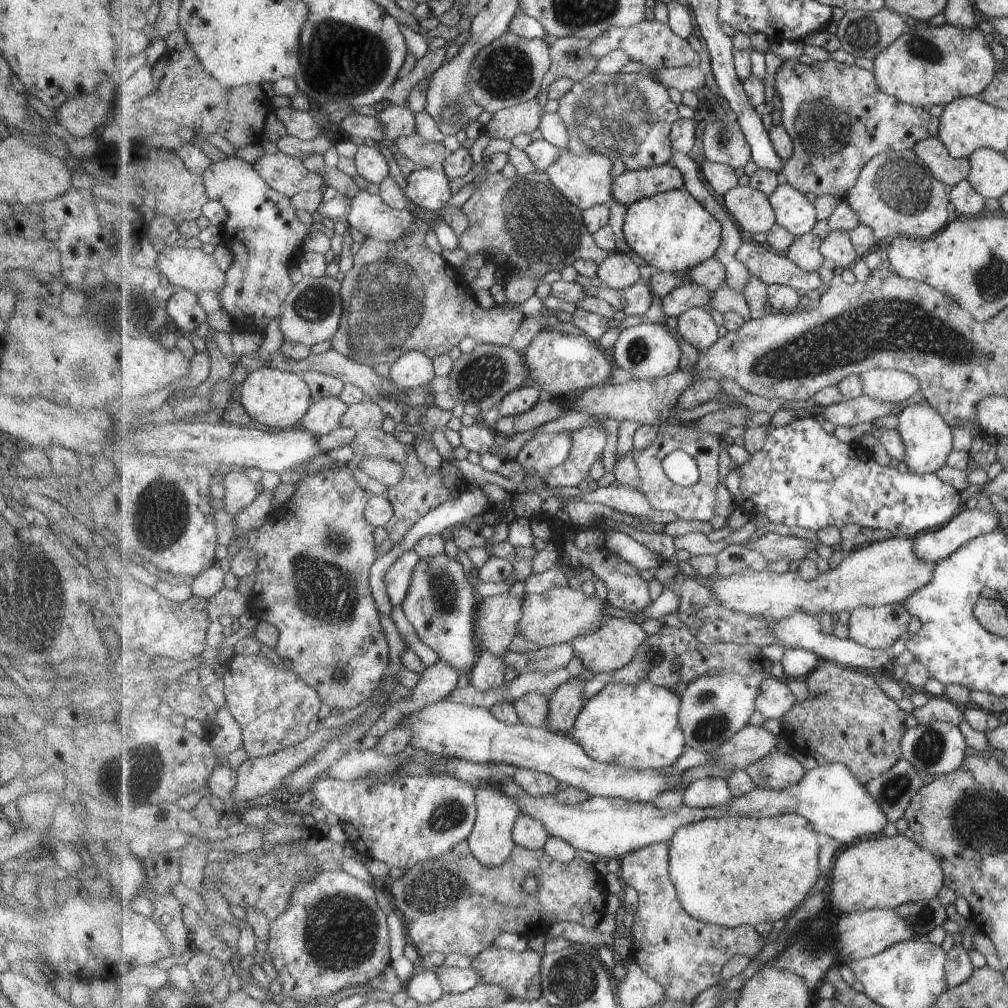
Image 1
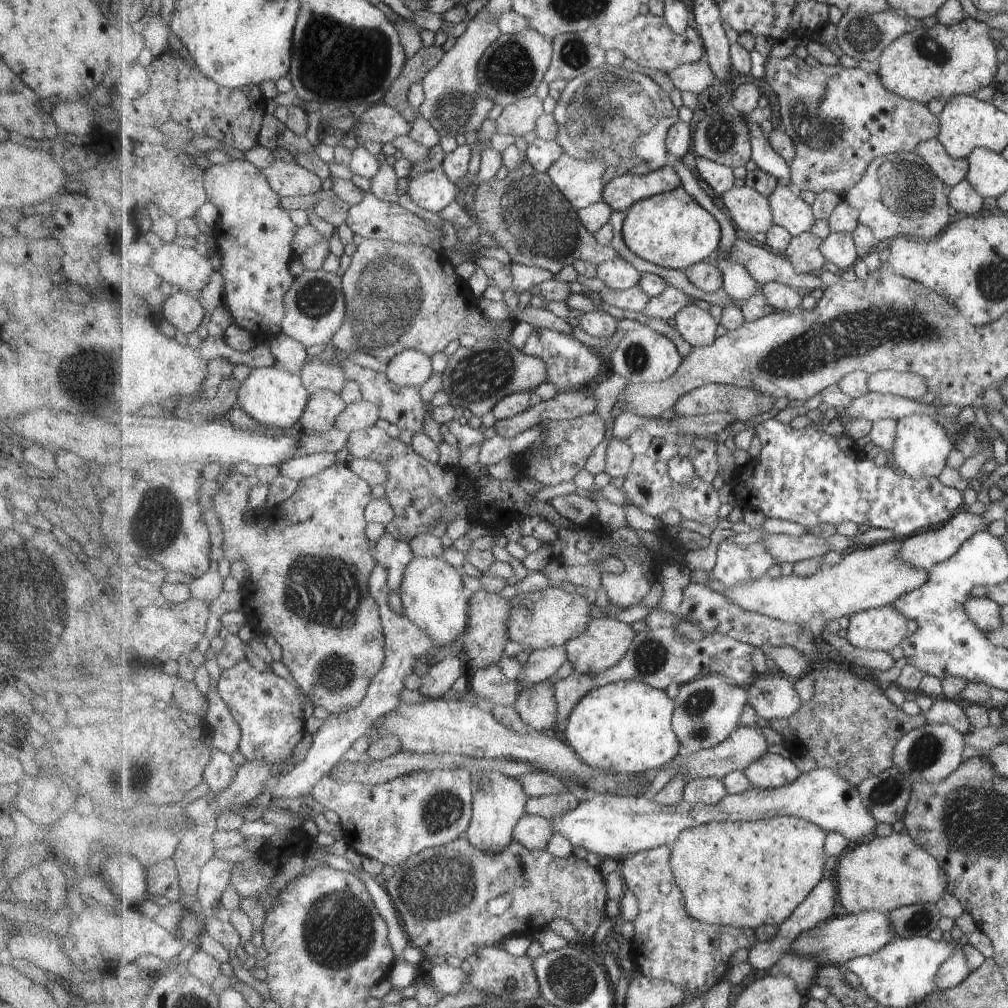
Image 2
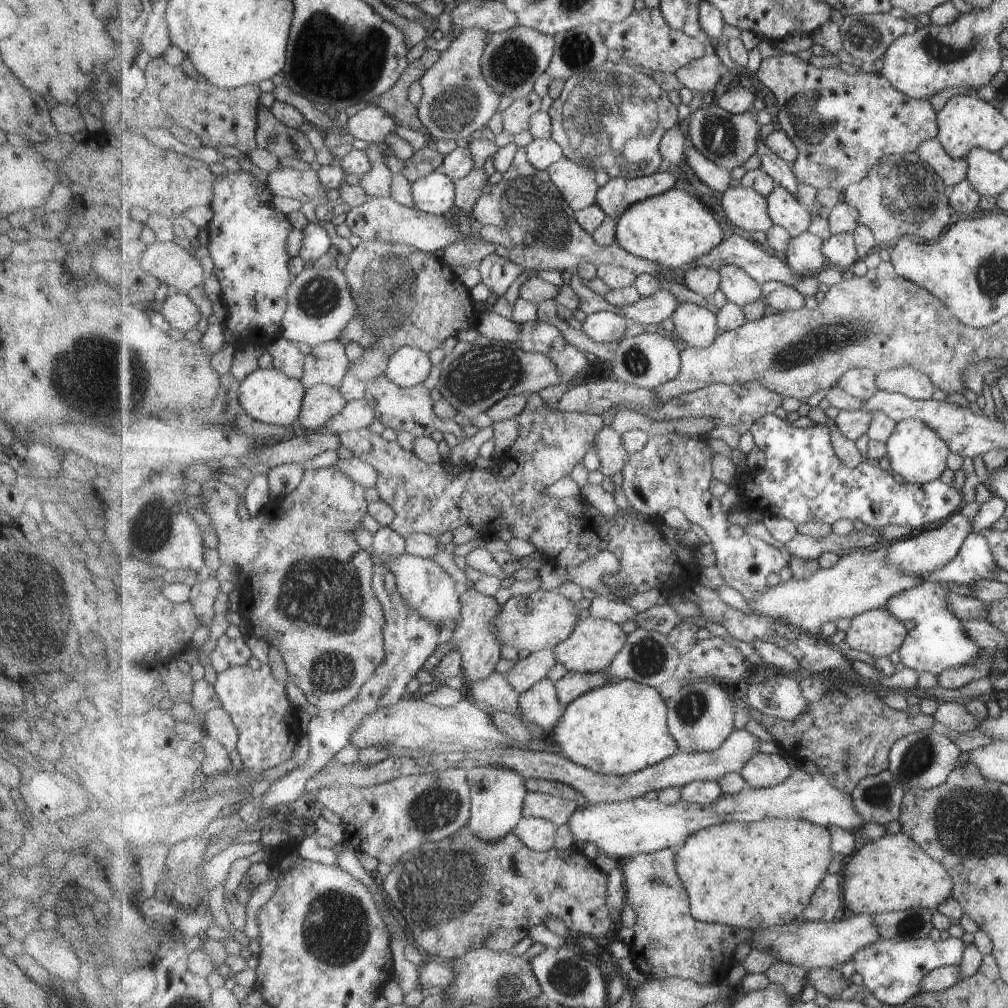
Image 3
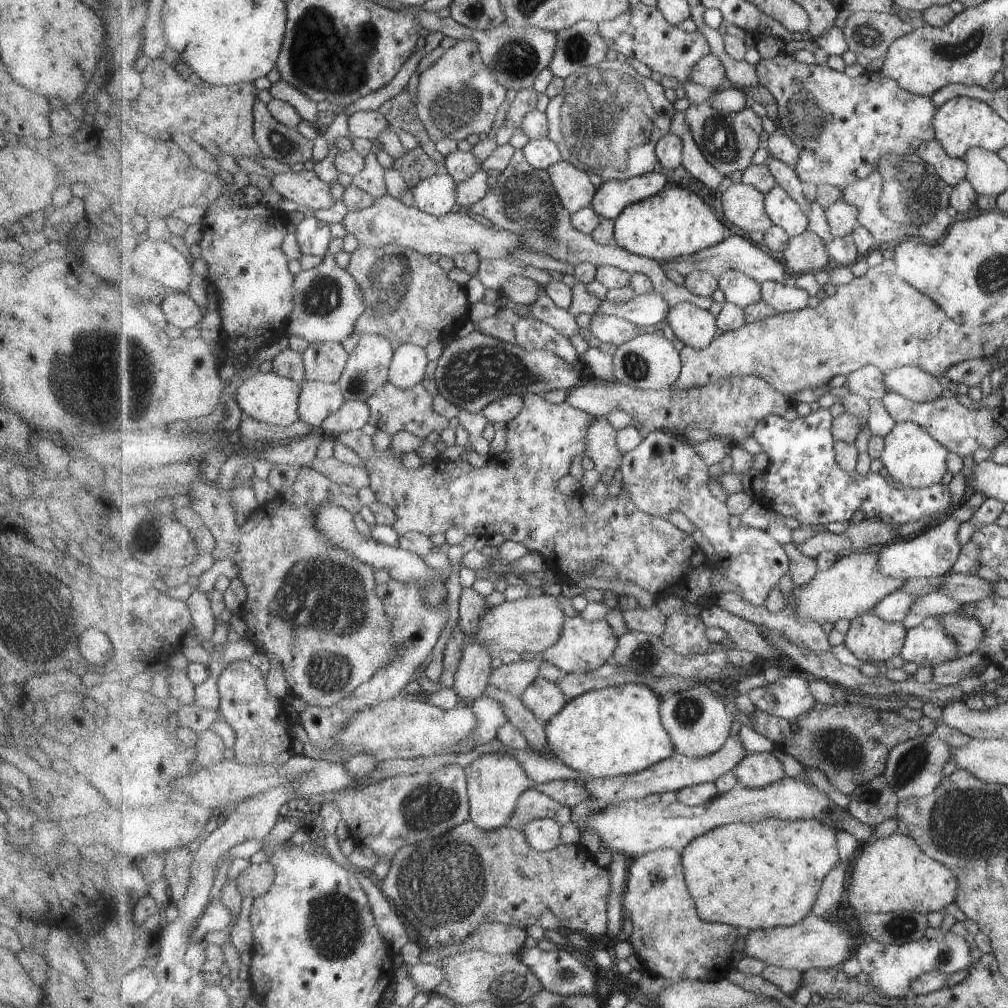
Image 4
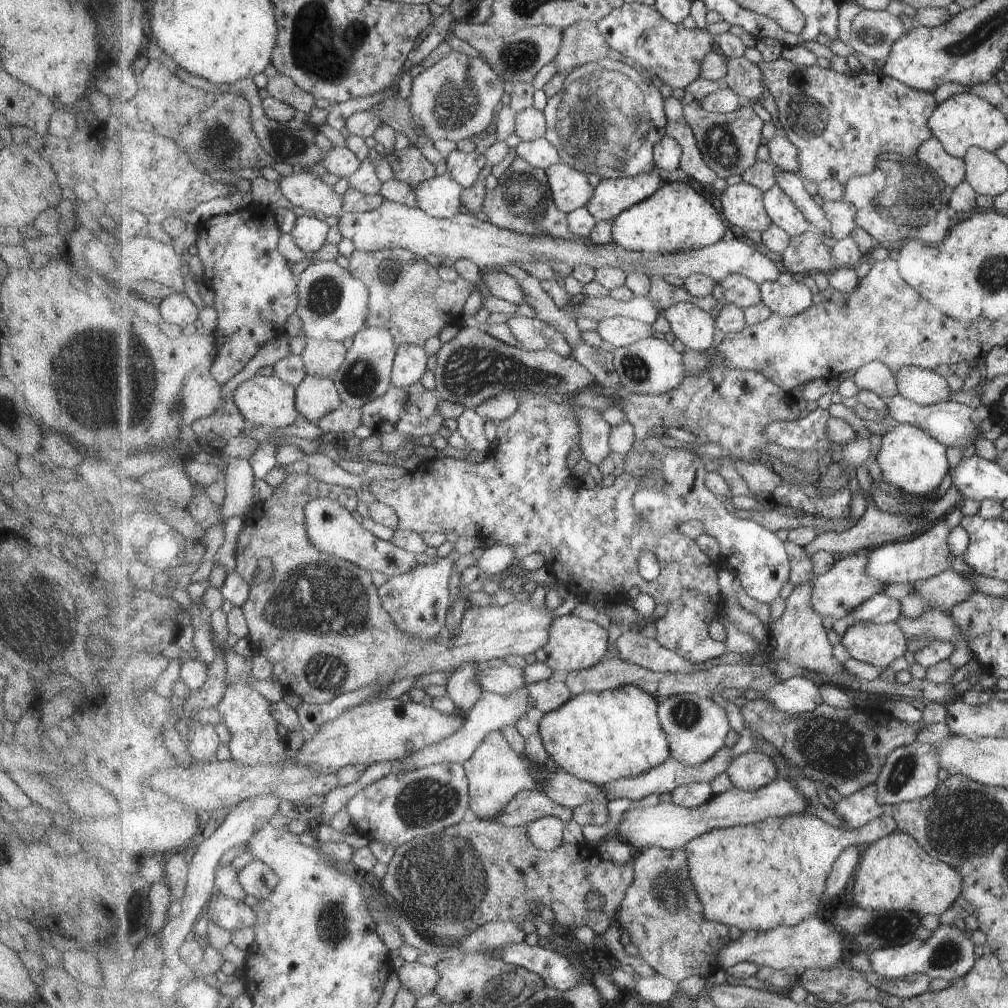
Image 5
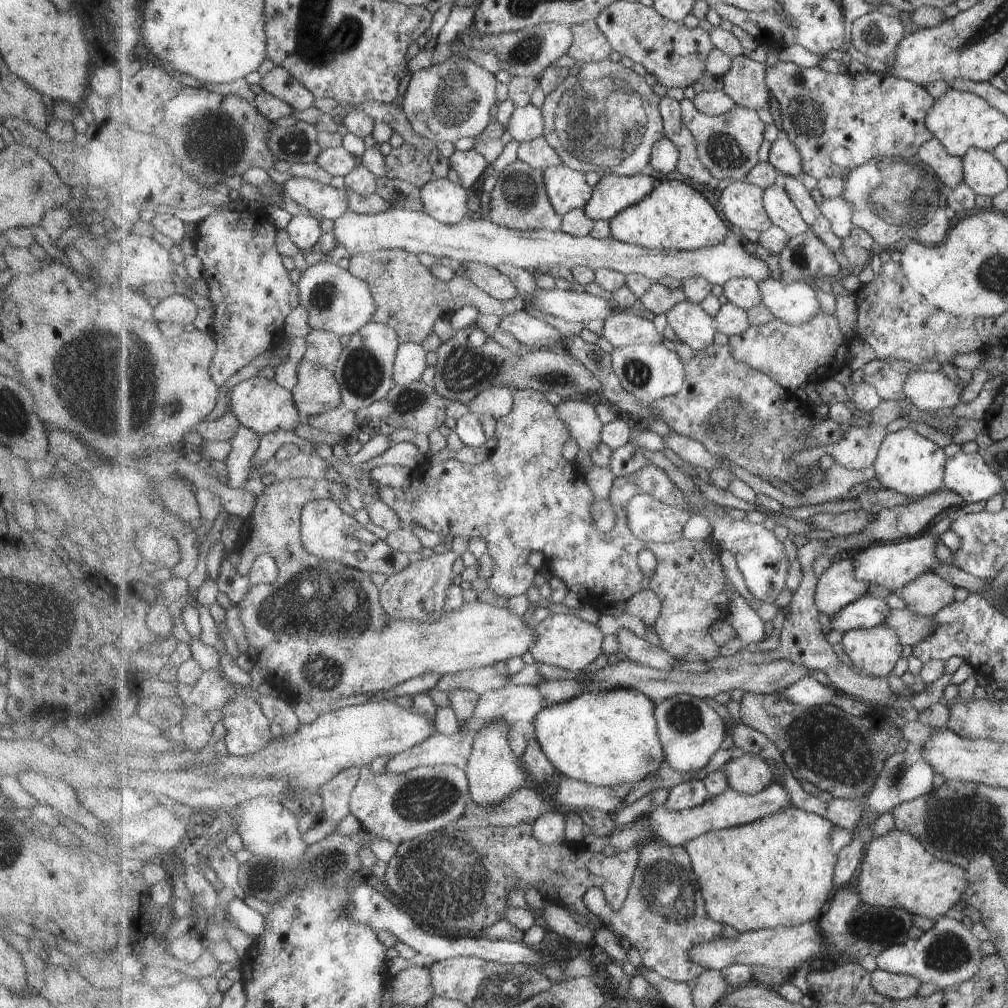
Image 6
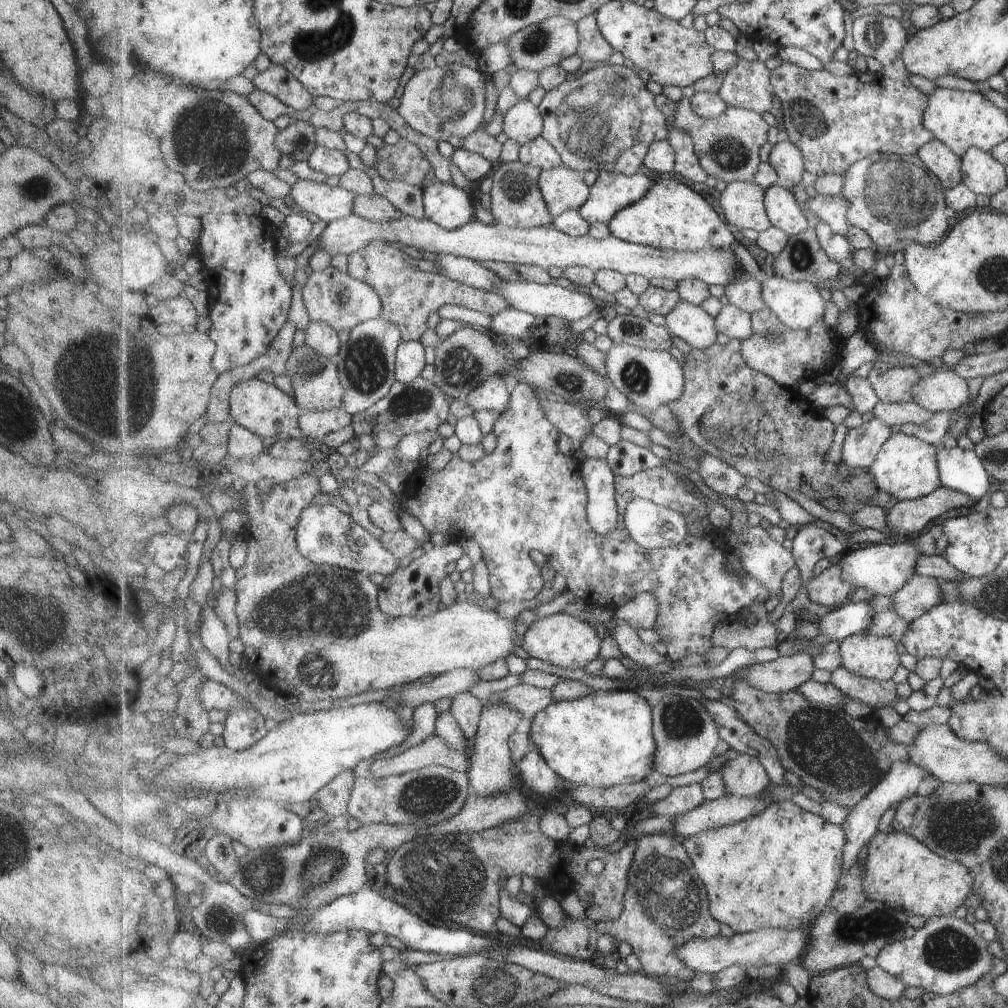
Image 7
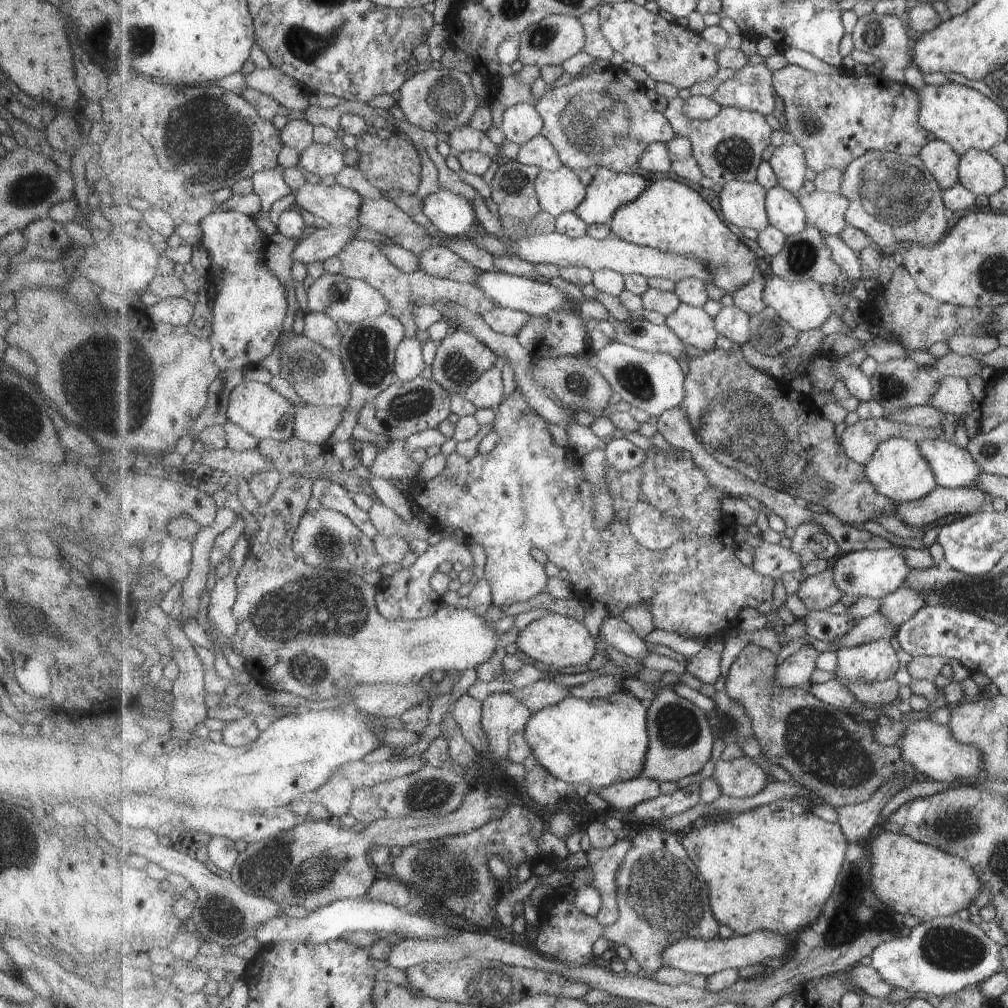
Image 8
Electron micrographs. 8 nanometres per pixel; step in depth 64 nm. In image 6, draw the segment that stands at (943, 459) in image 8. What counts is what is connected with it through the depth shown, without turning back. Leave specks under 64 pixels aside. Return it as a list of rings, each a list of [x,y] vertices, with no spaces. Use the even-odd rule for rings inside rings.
[[[960,450],[945,466],[945,488],[958,492],[966,502],[987,502],[991,496],[1006,492],[1005,481],[977,452]]]

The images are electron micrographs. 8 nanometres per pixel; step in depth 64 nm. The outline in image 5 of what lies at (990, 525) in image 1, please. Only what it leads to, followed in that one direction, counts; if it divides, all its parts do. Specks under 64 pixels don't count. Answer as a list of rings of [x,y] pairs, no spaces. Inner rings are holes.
[[[940,518],[931,528],[923,530],[912,540],[889,543],[870,549],[867,552],[867,558],[869,558],[867,574],[871,578],[881,580],[883,584],[915,583],[919,580],[929,580],[933,576],[951,569],[953,558],[957,558],[951,552],[949,536],[951,536],[951,528],[943,522],[943,518]]]

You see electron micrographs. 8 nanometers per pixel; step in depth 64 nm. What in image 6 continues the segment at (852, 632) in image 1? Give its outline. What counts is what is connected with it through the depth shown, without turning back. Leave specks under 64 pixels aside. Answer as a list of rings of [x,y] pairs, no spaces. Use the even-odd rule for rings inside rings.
[[[879,623],[870,629],[851,630],[841,643],[857,670],[877,678],[889,678],[905,650],[897,632]]]

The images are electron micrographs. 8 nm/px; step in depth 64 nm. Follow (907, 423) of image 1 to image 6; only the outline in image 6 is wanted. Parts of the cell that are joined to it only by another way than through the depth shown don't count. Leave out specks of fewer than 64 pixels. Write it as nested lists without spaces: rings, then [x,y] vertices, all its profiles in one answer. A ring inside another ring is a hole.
[[[903,428],[889,433],[881,445],[877,460],[874,462],[875,473],[883,488],[894,490],[919,499],[945,488],[945,466],[947,454],[937,442],[925,438],[913,428]]]

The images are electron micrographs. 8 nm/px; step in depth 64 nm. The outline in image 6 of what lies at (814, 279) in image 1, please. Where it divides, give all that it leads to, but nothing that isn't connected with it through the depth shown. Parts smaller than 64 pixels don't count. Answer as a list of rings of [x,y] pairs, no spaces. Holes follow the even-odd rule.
[[[391,205],[387,212],[364,215],[347,211],[334,222],[333,236],[336,247],[343,247],[350,255],[377,252],[383,248],[397,248],[413,254],[431,254],[444,262],[479,262],[495,267],[503,264],[532,271],[534,268],[553,267],[573,269],[577,265],[587,268],[611,269],[628,274],[641,274],[655,284],[663,277],[687,280],[688,278],[705,278],[711,284],[722,287],[732,278],[753,278],[757,281],[767,280],[773,272],[769,263],[747,252],[747,248],[733,240],[704,249],[678,251],[657,250],[621,242],[612,236],[599,240],[591,235],[575,237],[563,231],[537,229],[518,231],[501,227],[491,220],[484,220],[476,215],[463,218],[455,226],[447,226],[426,212],[401,210]]]

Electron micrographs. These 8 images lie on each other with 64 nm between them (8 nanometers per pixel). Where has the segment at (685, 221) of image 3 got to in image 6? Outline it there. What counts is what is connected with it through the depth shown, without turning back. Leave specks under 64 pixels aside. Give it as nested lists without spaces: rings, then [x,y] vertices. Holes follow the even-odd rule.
[[[665,180],[633,206],[610,220],[612,237],[621,242],[657,250],[690,251],[729,242],[729,226],[713,204],[695,188],[679,180]]]

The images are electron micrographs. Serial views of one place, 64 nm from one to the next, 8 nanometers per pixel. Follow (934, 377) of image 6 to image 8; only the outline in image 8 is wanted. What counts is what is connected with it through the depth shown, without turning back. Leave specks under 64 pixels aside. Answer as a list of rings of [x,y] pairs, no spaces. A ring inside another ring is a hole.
[[[956,376],[940,377],[937,381],[939,388],[937,394],[929,400],[929,406],[939,408],[947,414],[955,414],[959,417],[962,414],[973,412],[973,394],[969,380]]]

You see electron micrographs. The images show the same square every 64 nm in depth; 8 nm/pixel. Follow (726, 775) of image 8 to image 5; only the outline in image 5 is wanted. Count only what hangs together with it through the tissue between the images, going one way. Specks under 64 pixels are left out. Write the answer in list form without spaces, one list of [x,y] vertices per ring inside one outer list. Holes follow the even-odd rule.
[[[752,750],[733,759],[727,774],[739,790],[755,792],[779,779],[779,767],[767,754]]]

